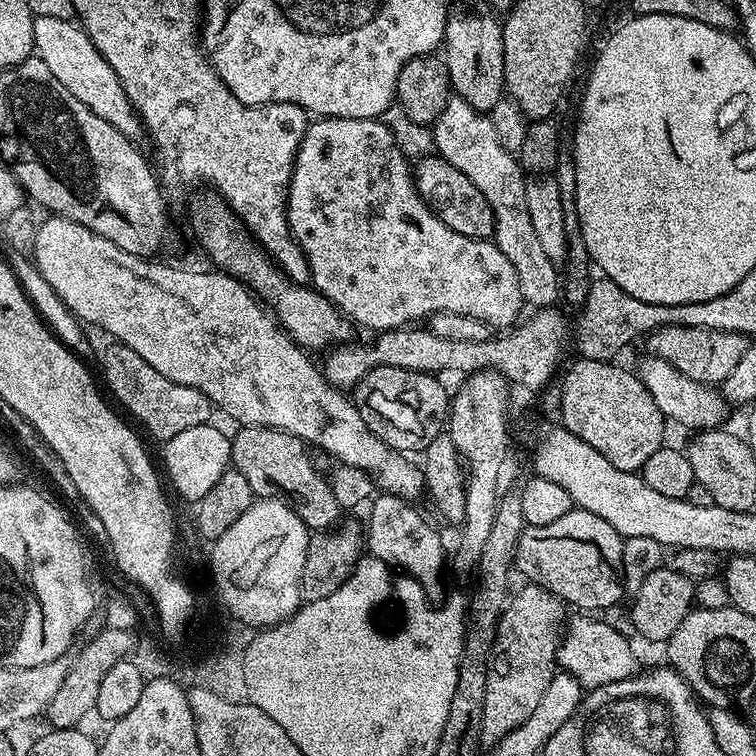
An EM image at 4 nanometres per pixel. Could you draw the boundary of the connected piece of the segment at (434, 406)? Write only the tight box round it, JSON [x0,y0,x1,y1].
[354,366,450,454]

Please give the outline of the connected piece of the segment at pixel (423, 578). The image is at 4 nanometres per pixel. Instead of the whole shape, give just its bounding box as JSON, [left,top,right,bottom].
[366,494,446,597]

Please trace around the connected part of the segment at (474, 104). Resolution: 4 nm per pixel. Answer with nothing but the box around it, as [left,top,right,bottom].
[442,12,505,114]

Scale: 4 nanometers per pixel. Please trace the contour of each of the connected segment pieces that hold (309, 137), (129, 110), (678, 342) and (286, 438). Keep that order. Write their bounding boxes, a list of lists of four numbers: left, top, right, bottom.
[[288,118,525,330],[33,16,142,141],[647,324,750,386],[231,424,342,530]]

